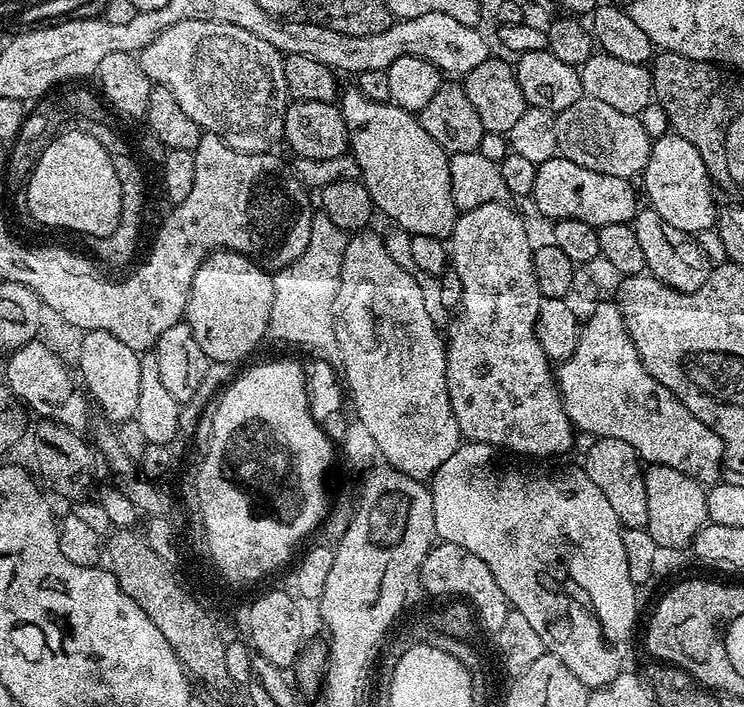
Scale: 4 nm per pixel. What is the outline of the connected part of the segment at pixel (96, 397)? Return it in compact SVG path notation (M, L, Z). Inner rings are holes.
M90 330L81 335L79 379L91 401L100 406L103 419L119 426L136 418L138 390L140 389L141 353L134 351L126 342L118 342L114 334L106 330Z

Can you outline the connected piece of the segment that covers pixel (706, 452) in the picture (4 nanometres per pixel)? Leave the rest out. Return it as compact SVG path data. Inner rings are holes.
M601 299L598 310L583 321L574 354L555 369L554 375L564 409L577 433L589 432L592 438L605 436L630 442L645 465L661 464L682 470L682 474L705 486L721 479L720 463L726 460L722 438L706 422L694 418L642 366L615 299Z

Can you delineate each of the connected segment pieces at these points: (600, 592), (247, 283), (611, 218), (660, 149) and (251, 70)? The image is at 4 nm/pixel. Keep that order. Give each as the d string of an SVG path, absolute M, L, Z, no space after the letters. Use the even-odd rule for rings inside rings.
M467 441L461 443L458 450L454 452L450 456L450 458L446 458L446 462L442 462L442 466L438 468L435 474L430 478L430 491L432 493L432 501L434 502L434 524L435 524L435 532L436 536L443 542L456 546L462 546L463 549L469 550L472 554L475 554L482 561L486 562L486 564L490 567L490 572L494 575L494 578L497 579L498 586L501 587L502 592L506 596L509 605L518 613L525 615L525 619L528 619L530 626L533 627L535 631L537 631L539 638L541 638L545 649L551 654L558 657L559 661L562 662L564 666L583 685L589 688L589 690L595 690L601 688L604 685L608 685L610 682L614 680L614 678L620 676L620 673L623 672L625 667L625 660L628 654L628 650L630 648L630 644L632 642L632 638L634 636L634 628L636 626L636 620L638 618L638 586L633 582L633 579L630 578L629 567L626 561L626 552L625 552L625 544L623 537L623 525L620 525L618 522L618 516L611 509L610 502L607 501L606 496L602 493L602 490L598 489L598 486L594 485L588 475L584 472L581 467L576 466L576 468L572 468L570 470L564 470L562 472L552 472L550 470L538 470L528 464L528 462L516 462L520 464L504 464L502 462L498 462L496 456L497 453L495 449L492 448L489 444L484 443L474 443L472 441Z
M211 252L198 266L198 274L194 274L194 282L190 286L186 322L190 330L194 330L194 338L198 338L198 346L208 356L209 361L220 364L232 364L243 356L248 356L260 344L260 339L268 336L270 310L274 306L274 286L272 276L248 256L237 252Z
M557 154L536 165L534 190L530 200L536 203L537 210L548 222L577 220L599 230L611 224L632 224L635 221L638 188L634 185L632 180L614 178L614 174L598 174L598 170L586 170L586 166L578 166L578 162L570 162Z
M669 134L652 141L650 158L642 173L642 192L648 195L647 203L670 222L670 226L678 226L683 232L698 233L713 227L718 220L718 203L712 197L714 181L706 170L706 162L702 162L702 154L686 142L686 138Z
M193 20L174 22L174 26L162 30L162 34L158 34L158 38L154 38L154 42L150 42L138 53L138 59L142 70L146 70L146 74L152 79L153 84L161 84L169 88L174 94L174 99L178 101L178 106L182 106L182 110L186 110L186 114L190 114L190 118L194 118L198 127L204 132L213 132L218 138L222 138L222 142L229 148L239 152L270 152L277 147L276 143L284 140L284 111L288 109L290 103L286 74L284 73L284 56L274 46L270 46L270 42L262 42L262 38L258 38L258 34L254 34L250 30L242 30L242 26L230 26L218 22L194 22Z

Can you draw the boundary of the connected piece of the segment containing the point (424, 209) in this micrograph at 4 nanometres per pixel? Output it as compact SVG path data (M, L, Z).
M352 86L339 93L338 107L346 122L350 154L360 167L360 180L366 186L377 213L385 212L402 231L412 236L451 237L456 225L457 210L452 197L450 156L426 130L419 119L397 104L382 100L367 100L359 87Z

